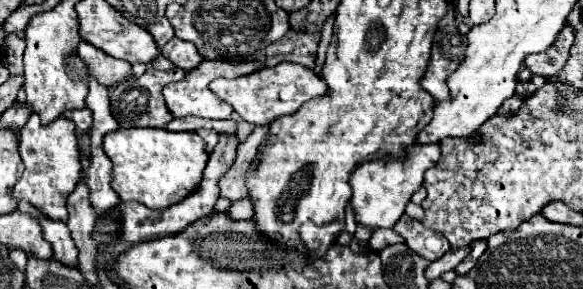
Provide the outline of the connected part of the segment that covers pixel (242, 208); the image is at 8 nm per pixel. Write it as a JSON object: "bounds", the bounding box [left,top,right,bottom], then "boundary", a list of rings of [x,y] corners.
{"bounds":[227,198,253,220],"boundary":[[[243,198],[243,200],[237,200],[231,204],[231,208],[227,210],[227,214],[233,218],[233,220],[249,220],[253,218],[253,206],[251,206],[251,200],[249,198]]]}

